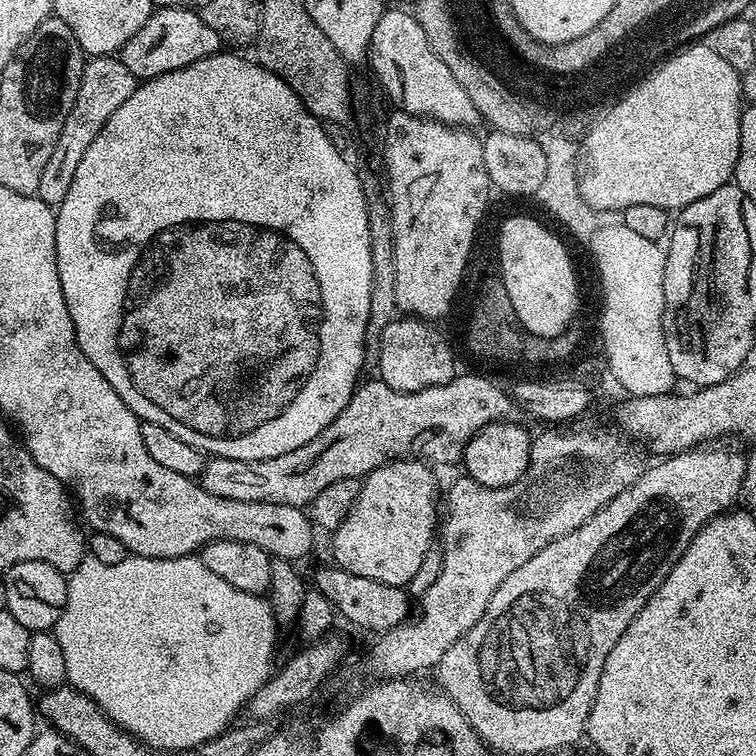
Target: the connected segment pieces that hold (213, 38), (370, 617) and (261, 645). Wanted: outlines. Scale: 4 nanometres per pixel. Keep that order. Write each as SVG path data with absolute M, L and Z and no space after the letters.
M157 7L146 26L142 26L142 30L138 30L138 34L134 34L134 38L120 48L118 58L136 76L137 81L143 82L167 72L182 70L182 66L190 66L202 58L213 56L221 48L221 38L206 26L199 11Z
M329 566L320 568L313 574L315 591L332 603L333 609L340 612L356 628L364 632L379 634L394 630L399 624L409 619L408 603L410 597L404 588L395 588L386 582L374 582L374 578L362 578L362 574L350 574L344 568Z
M85 555L75 570L67 577L66 606L55 626L56 637L62 645L62 655L66 658L67 683L77 688L82 694L94 698L98 706L117 726L124 728L132 736L136 736L151 748L164 748L166 751L193 748L214 740L228 731L232 720L239 712L245 711L248 700L267 682L274 672L272 659L276 656L276 623L272 607L264 596L246 594L246 590L238 590L218 578L200 561L199 555L179 556L178 558L146 558L145 556L129 556L114 566L106 566L106 562L98 562L98 558Z

